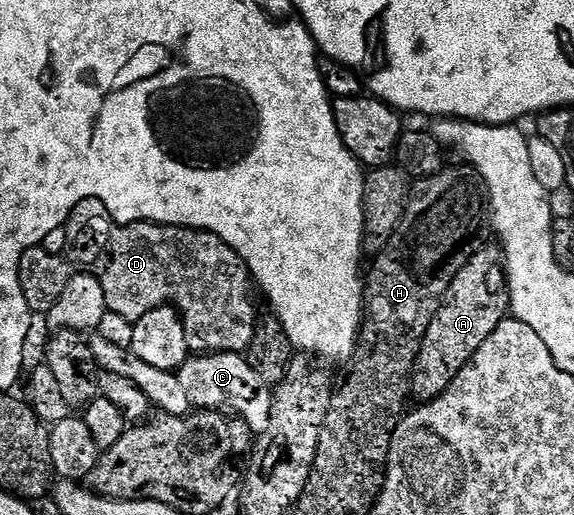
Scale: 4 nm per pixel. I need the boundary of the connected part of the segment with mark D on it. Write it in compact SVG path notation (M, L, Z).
M95 199L78 203L68 216L68 246L76 261L88 261L87 272L102 283L108 311L116 312L130 322L142 319L147 312L164 306L175 306L185 325L186 343L193 354L247 354L256 334L258 316L252 298L254 282L248 264L221 237L201 229L187 229L181 225L156 225L152 221L136 221L133 225L117 225L109 217L106 207Z

